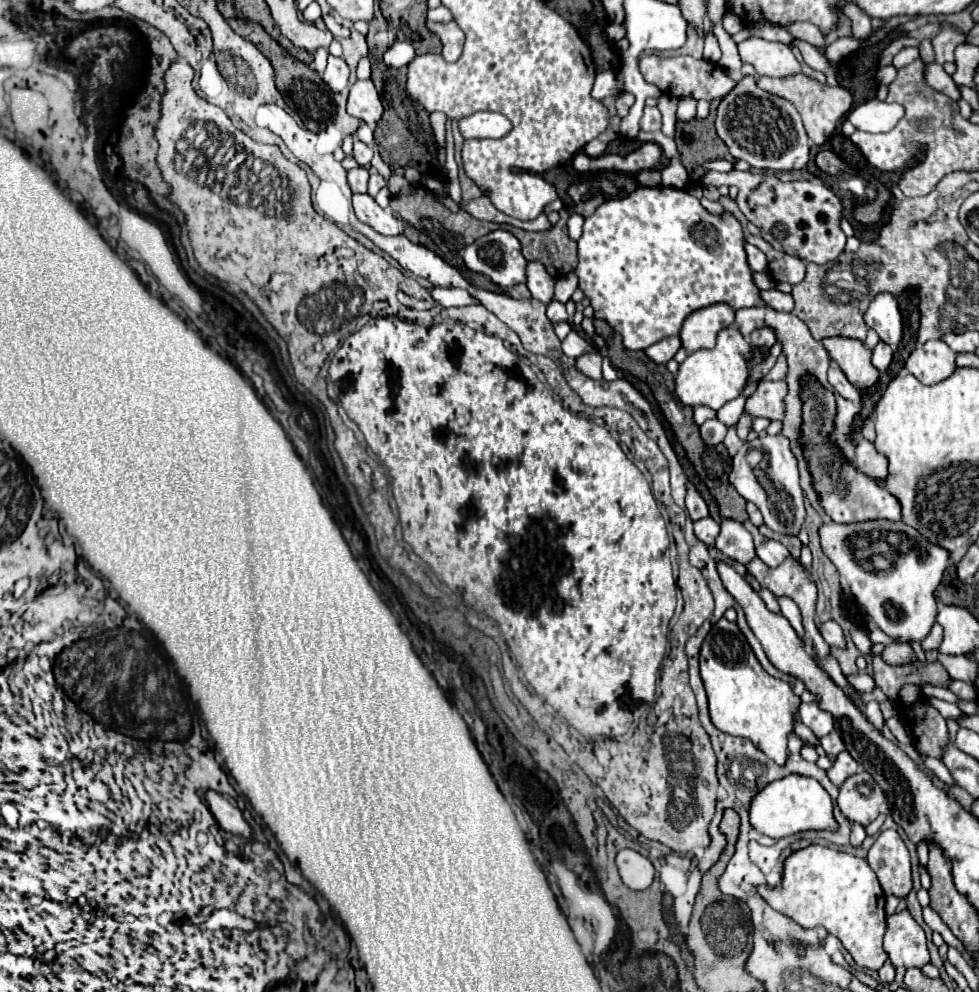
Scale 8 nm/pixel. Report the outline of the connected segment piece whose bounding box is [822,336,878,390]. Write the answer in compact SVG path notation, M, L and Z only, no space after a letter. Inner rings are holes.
M832 336L832 338L824 338L822 344L828 350L830 358L840 366L840 370L858 390L868 390L870 386L876 384L878 372L870 364L872 352L864 346L864 342L856 338Z

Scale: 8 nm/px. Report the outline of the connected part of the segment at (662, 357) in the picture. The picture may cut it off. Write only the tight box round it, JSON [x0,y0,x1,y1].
[646,336,680,364]

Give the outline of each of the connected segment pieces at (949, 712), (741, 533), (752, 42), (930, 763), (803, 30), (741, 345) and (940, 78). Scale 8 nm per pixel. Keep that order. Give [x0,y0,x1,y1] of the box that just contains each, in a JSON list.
[[928,698,962,720],[716,518,754,564],[738,38,800,76],[922,754,954,786],[784,22,824,52],[676,326,750,410],[924,62,960,100]]

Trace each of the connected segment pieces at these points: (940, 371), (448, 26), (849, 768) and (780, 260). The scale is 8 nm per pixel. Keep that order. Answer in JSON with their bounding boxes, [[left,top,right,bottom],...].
[[906,340,956,384],[426,20,464,62],[826,750,858,786],[746,234,806,284]]

